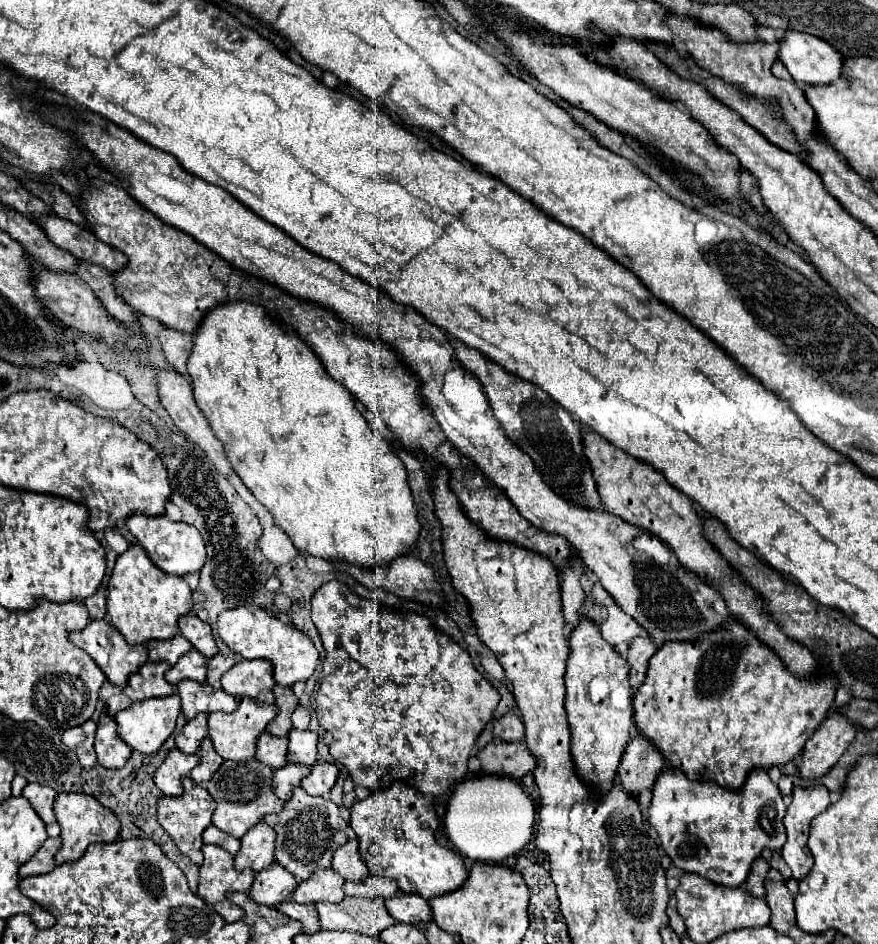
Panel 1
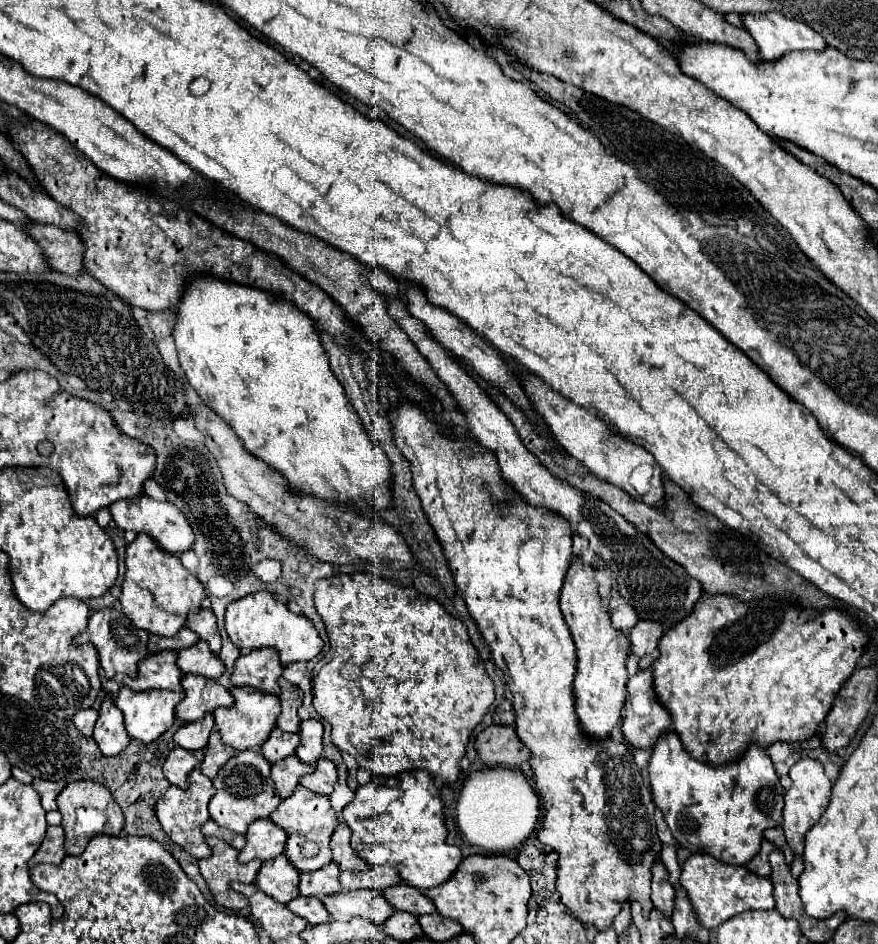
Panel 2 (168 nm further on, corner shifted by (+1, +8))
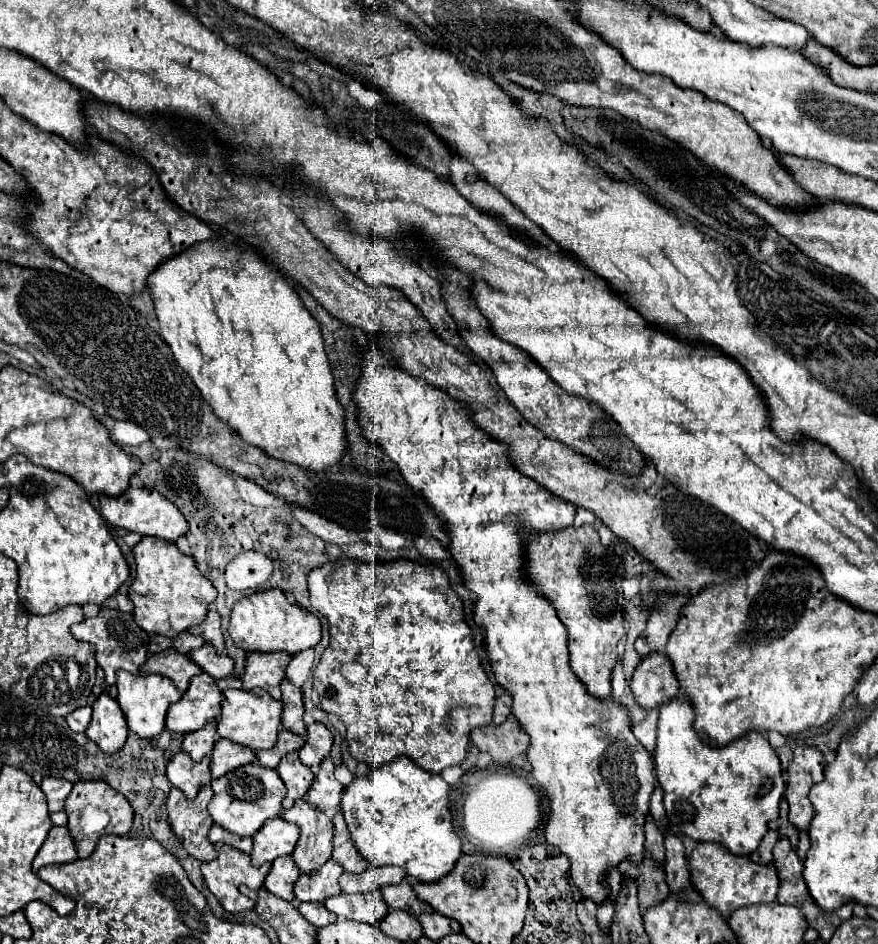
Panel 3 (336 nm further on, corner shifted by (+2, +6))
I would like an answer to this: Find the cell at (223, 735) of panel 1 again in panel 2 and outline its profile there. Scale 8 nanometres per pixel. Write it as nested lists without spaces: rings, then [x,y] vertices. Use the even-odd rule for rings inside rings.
[[[232,688],[230,690],[234,696],[234,706],[230,708],[216,708],[214,722],[218,726],[218,732],[222,736],[222,742],[234,750],[248,750],[262,746],[266,742],[266,736],[270,730],[276,726],[276,718],[280,714],[280,700],[270,694],[262,694],[254,688]]]

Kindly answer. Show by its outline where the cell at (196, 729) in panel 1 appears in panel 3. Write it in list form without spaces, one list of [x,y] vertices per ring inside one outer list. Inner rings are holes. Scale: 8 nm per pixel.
[[[207,722],[201,730],[185,734],[183,750],[195,760],[201,762],[205,756],[211,756],[215,746],[215,734],[217,734],[217,722]]]

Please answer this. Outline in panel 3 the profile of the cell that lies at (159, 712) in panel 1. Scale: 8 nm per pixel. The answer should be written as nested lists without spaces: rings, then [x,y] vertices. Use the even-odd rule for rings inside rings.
[[[117,670],[117,702],[127,718],[129,730],[141,734],[141,738],[151,738],[165,728],[165,714],[169,704],[181,698],[173,682],[161,674],[131,674]]]

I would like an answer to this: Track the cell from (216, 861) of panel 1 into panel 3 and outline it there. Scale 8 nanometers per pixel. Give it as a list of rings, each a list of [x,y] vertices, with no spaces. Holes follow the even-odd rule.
[[[215,844],[215,850],[217,850],[219,856],[217,856],[213,862],[207,862],[207,864],[201,866],[201,874],[203,874],[203,878],[205,878],[207,888],[217,896],[217,900],[221,902],[221,906],[223,906],[227,912],[233,912],[233,914],[235,914],[235,912],[241,912],[241,910],[251,910],[251,908],[255,906],[255,902],[253,902],[251,898],[243,896],[243,894],[239,892],[239,886],[245,884],[245,886],[249,886],[249,888],[253,888],[253,890],[259,890],[259,888],[263,886],[263,882],[265,882],[265,876],[267,876],[269,870],[271,870],[271,864],[263,864],[263,866],[255,868],[255,866],[251,864],[251,858],[249,858],[247,854],[239,852],[237,848],[233,848],[233,846],[229,846],[229,844]]]

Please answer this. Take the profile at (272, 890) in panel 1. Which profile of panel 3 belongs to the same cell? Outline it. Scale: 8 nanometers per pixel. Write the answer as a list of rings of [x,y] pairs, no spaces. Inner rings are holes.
[[[281,856],[273,862],[273,868],[265,878],[265,888],[271,894],[291,902],[293,900],[293,886],[297,882],[299,874],[301,874],[301,870],[293,862],[293,858],[291,856]]]

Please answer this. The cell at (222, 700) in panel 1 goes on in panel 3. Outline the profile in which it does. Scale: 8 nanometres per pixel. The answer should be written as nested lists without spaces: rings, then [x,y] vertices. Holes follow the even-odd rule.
[[[199,674],[191,680],[187,692],[179,702],[167,708],[165,728],[171,732],[193,732],[221,714],[221,690],[209,674]]]

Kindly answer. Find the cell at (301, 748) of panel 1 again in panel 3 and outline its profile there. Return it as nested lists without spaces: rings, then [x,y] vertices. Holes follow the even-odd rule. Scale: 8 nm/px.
[[[313,722],[311,726],[307,726],[305,746],[299,750],[301,762],[305,766],[321,764],[331,752],[331,744],[333,744],[333,734],[329,732],[329,728],[325,728],[321,722]]]

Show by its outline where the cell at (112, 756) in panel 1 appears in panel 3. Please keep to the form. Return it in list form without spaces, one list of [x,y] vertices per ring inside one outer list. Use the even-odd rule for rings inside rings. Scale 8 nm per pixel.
[[[101,694],[93,704],[93,718],[85,734],[107,754],[121,750],[127,738],[127,722],[117,700],[109,694]]]

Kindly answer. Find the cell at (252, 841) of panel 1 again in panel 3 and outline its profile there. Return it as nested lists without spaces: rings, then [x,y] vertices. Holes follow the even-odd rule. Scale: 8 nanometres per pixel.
[[[281,816],[267,820],[263,828],[253,836],[253,866],[261,866],[265,862],[273,862],[279,856],[287,856],[295,850],[301,830],[295,824],[285,822]]]

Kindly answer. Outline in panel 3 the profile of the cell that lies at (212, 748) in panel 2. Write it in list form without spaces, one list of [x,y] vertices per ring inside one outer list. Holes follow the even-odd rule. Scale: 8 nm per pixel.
[[[221,738],[215,742],[215,750],[211,756],[211,776],[219,778],[235,768],[251,764],[253,760],[255,760],[255,752],[251,748]]]

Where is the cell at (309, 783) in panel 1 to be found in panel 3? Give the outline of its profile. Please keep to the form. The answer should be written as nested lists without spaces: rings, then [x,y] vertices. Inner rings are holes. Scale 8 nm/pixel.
[[[325,758],[319,766],[319,772],[313,780],[313,786],[309,788],[307,800],[311,806],[319,808],[321,812],[327,812],[329,808],[339,808],[341,804],[341,794],[343,794],[343,786],[341,782],[333,776],[333,762],[331,758]]]

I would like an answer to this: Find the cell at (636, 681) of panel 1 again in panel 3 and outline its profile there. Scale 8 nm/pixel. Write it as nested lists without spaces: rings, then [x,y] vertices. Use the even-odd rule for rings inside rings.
[[[689,594],[673,596],[665,606],[659,606],[649,614],[647,628],[643,630],[643,634],[635,642],[635,650],[641,658],[651,652],[665,652],[665,644],[669,640],[669,634],[677,626],[679,610],[687,602],[687,598],[689,598]]]

